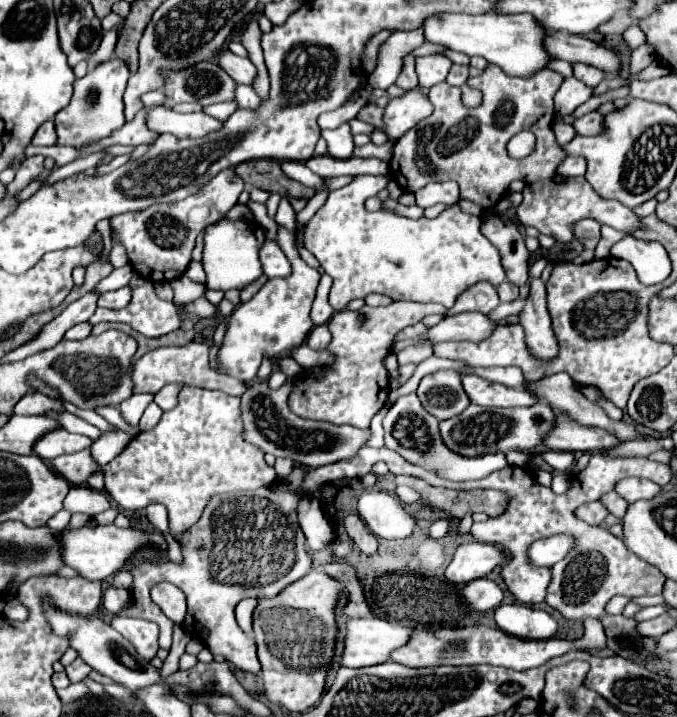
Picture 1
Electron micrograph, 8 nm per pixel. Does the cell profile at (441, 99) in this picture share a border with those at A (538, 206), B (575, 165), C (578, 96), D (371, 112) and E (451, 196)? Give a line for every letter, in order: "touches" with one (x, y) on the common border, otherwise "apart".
A: touches (541, 179)
B: touches (559, 164)
C: touches (554, 95)
D: apart
E: touches (442, 180)

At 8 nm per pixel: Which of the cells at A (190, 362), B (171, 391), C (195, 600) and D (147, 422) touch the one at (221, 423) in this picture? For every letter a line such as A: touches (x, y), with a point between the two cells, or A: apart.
A: touches (213, 389)
B: touches (177, 399)
C: touches (222, 493)
D: touches (155, 426)

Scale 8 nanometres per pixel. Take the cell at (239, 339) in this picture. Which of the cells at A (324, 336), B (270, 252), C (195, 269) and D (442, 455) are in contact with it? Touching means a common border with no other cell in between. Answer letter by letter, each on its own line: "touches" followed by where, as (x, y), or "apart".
A: touches (309, 334)
B: touches (287, 259)
C: apart
D: apart

